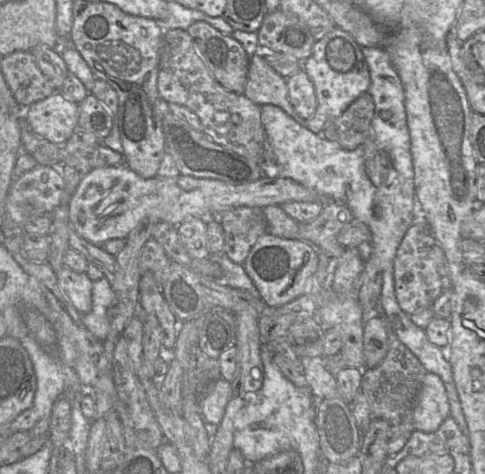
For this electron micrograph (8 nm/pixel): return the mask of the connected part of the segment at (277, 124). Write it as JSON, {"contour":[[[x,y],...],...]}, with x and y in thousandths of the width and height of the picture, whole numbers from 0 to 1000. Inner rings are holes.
{"contour":[[[746,99],[746,112],[763,152],[759,194],[767,200],[773,219],[773,236],[765,259],[773,300],[777,312],[794,316],[802,325],[810,348],[810,357],[804,361],[794,388],[773,392],[757,371],[751,352],[753,327],[746,310],[730,316],[713,316],[695,300],[676,295],[662,283],[652,283],[633,268],[623,266],[581,228],[561,219],[534,222],[538,224],[538,259],[546,278],[544,352],[551,367],[563,363],[565,369],[602,378],[654,403],[664,414],[713,435],[724,445],[730,462],[755,473],[763,481],[767,494],[767,504],[761,513],[763,540],[771,540],[781,549],[790,578],[788,614],[779,641],[821,715],[864,757],[880,785],[901,789],[911,800],[926,842],[930,878],[965,926],[967,905],[942,829],[932,772],[926,764],[922,743],[915,743],[913,732],[903,732],[885,719],[876,694],[849,679],[845,662],[825,650],[814,622],[812,549],[819,525],[849,470],[860,462],[870,462],[870,458],[866,456],[866,437],[856,411],[854,352],[845,319],[845,278],[839,262],[829,171],[806,131],[802,112],[790,99]],[[771,432],[786,437],[788,451],[784,456],[771,454]]]}

